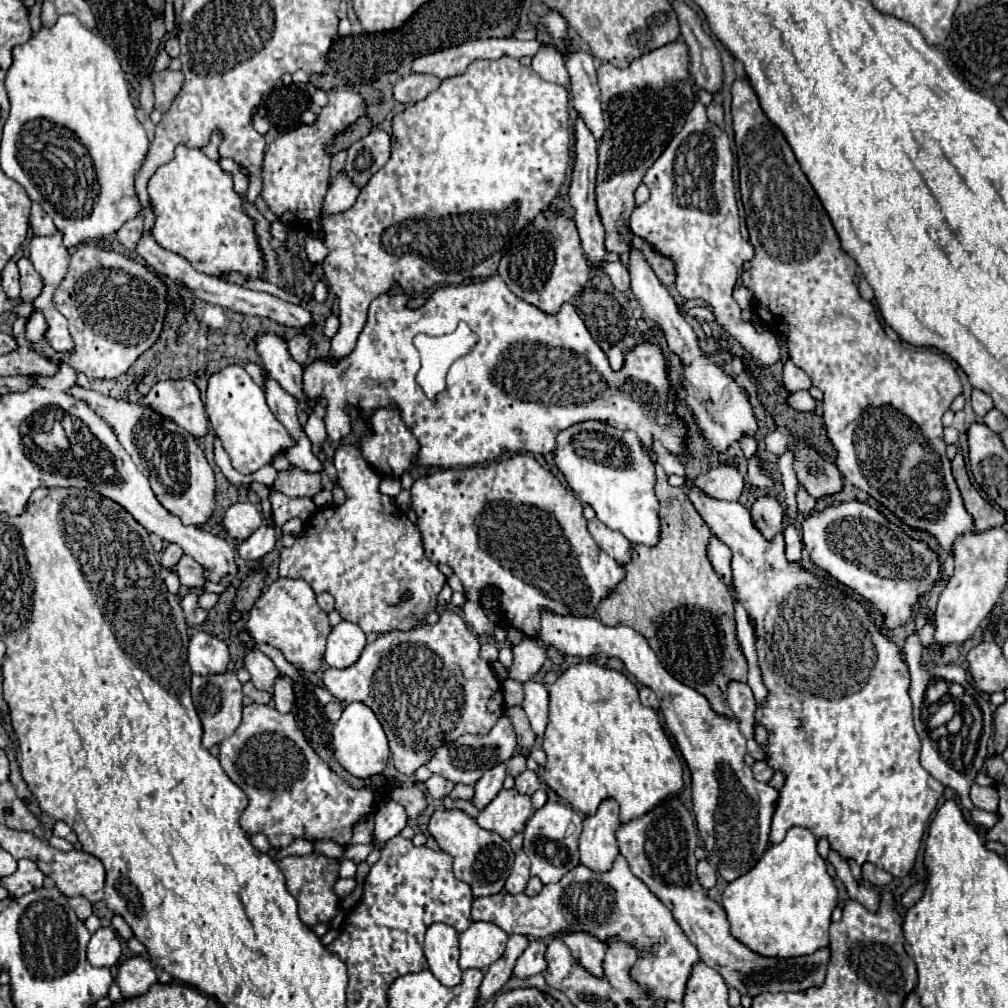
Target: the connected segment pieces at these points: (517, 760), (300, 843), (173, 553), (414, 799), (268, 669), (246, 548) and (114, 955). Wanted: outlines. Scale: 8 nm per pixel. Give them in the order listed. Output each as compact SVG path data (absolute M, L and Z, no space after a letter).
M521 754L513 756L511 760L507 760L505 766L507 766L507 774L513 776L513 778L517 778L525 770L525 756L521 756Z
M297 838L289 848L283 848L275 858L283 858L283 856L289 856L289 854L297 854L297 856L305 856L305 854L311 854L313 852L313 842L311 840L305 840L305 838Z
M167 544L167 546L163 548L163 554L161 554L161 564L163 564L165 568L169 568L169 566L173 566L181 556L183 556L183 550L181 550L179 546Z
M417 784L411 786L399 786L391 792L391 796L403 804L405 812L409 818L419 818L419 814L425 810L427 802L425 802L425 794L423 788Z
M249 650L243 658L245 668L251 674L251 682L257 690L265 690L269 694L273 694L273 686L275 680L281 678L281 672L277 670L277 666L273 664L273 660L269 656L265 656L259 650Z
M263 524L247 540L241 542L237 552L243 560L261 560L267 552L273 550L273 546L275 546L275 532L271 526Z
M99 928L87 946L87 958L91 966L107 966L111 968L113 964L119 962L121 956L121 942L115 934L113 928Z

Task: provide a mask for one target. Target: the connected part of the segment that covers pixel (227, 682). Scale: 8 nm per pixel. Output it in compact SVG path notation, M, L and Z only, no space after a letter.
M235 672L193 676L191 694L193 694L193 704L197 708L201 724L203 724L203 746L205 748L219 744L221 740L229 738L237 730L237 726L241 722L241 710L243 710L243 704L241 704L243 692L241 692L241 682L237 680Z

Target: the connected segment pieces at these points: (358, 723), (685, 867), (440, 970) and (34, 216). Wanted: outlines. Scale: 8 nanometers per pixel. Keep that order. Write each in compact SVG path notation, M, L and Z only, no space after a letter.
M351 702L345 706L339 722L333 726L333 746L337 762L357 778L369 778L371 774L383 772L389 758L387 736L373 710L363 702Z
M677 794L665 798L647 814L621 824L617 830L617 842L619 852L631 866L631 872L641 878L645 886L671 910L689 942L697 948L701 960L715 968L729 988L753 998L763 992L805 990L807 986L819 986L819 982L823 982L829 948L821 948L815 954L799 958L767 958L755 954L731 934L723 906L717 904L699 884L695 872L697 858L693 854L697 848L695 820Z
M435 922L427 928L423 950L425 950L425 958L429 962L429 970L435 974L435 978L439 978L439 982L443 982L443 986L457 986L459 974L461 974L461 968L457 964L457 960L459 960L459 932L449 924Z
M35 202L31 208L31 230L33 236L53 236L57 232L55 224L51 222L51 218L45 214L45 210Z

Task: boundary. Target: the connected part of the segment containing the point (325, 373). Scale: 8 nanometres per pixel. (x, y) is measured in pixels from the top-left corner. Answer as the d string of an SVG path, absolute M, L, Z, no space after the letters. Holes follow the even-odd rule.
M491 276L491 278L485 278L481 282L475 282L475 284L467 284L467 286L443 286L443 288L437 288L431 298L425 302L425 306L421 308L407 308L407 302L409 302L409 294L381 294L377 296L371 306L369 306L369 312L367 312L367 322L357 338L357 346L355 350L349 354L349 356L343 356L343 358L337 358L335 362L327 362L327 360L315 360L311 364L305 366L303 370L303 390L305 390L305 400L307 400L307 410L299 410L299 424L305 426L309 414L313 412L315 404L319 400L327 400L327 414L325 414L325 428L327 428L327 438L331 442L339 442L341 438L347 438L351 434L351 416L349 416L349 406L353 406L359 414L361 414L361 420L365 424L369 424L369 418L373 416L375 410L379 408L387 408L387 410L397 410L405 422L405 426L413 432L413 436L417 438L419 442L419 450L417 450L417 456L415 456L415 462L417 464L423 464L423 466L437 466L437 468L455 468L455 466L475 466L475 464L483 464L483 462L489 462L489 460L495 460L499 458L501 454L507 454L507 452L521 452L521 450L527 450L527 452L533 452L533 454L547 454L547 452L553 452L555 450L555 436L577 424L577 422L585 422L585 420L599 420L599 422L607 422L609 426L615 426L619 430L631 430L639 436L641 440L641 446L645 452L649 452L651 456L655 456L653 452L653 442L659 440L663 444L663 448L673 454L673 456L685 456L687 452L687 424L685 420L675 412L675 398L677 398L677 392L671 388L669 380L667 380L667 358L661 350L661 346L657 344L651 344L651 342L639 342L635 344L631 350L625 352L625 360L629 360L629 364L623 364L619 372L611 370L609 366L609 360L605 356L605 352L599 348L599 344L591 338L587 326L583 324L583 320L579 318L575 306L571 304L563 304L561 310L557 314L543 314L539 308L515 298L515 294L511 294L511 290L507 288L507 284L501 280L501 276ZM455 322L467 322L471 326L471 330L475 330L475 334L479 336L479 344L473 348L471 354L467 354L465 358L461 358L457 362L457 368L451 368L451 372L447 374L447 388L445 392L441 392L441 396L431 402L421 386L415 382L415 374L419 372L419 352L415 350L413 346L413 336L417 334L429 334L429 336L443 336L447 334L447 330L455 330Z

